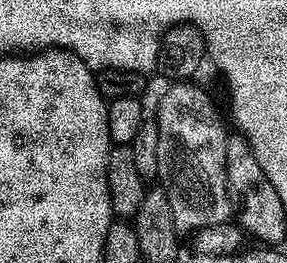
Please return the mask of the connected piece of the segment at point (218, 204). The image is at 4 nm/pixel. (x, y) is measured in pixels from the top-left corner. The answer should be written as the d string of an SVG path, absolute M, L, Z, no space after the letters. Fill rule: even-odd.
M179 80L159 98L159 107L153 114L153 121L159 129L157 144L157 160L159 161L158 177L161 179L163 191L167 194L169 208L173 212L173 220L180 231L203 230L206 226L222 227L232 217L233 207L231 195L227 192L227 139L229 130L223 127L219 114L207 94L191 80Z

